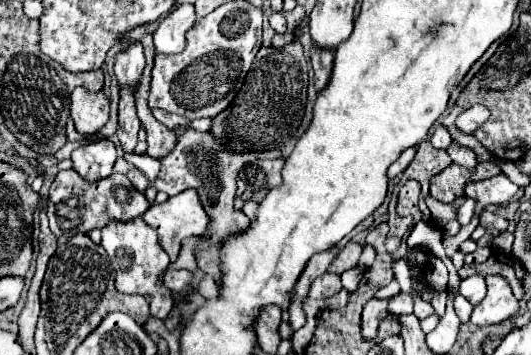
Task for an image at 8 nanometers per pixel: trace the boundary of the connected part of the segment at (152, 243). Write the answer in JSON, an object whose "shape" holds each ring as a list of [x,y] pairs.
{"shape":[[[133,218],[127,222],[113,220],[101,228],[101,246],[107,250],[111,264],[117,270],[117,290],[125,294],[151,294],[151,314],[155,318],[167,318],[173,306],[173,294],[165,286],[159,286],[157,278],[167,268],[169,258],[159,246],[155,228],[147,226],[143,218]]]}

